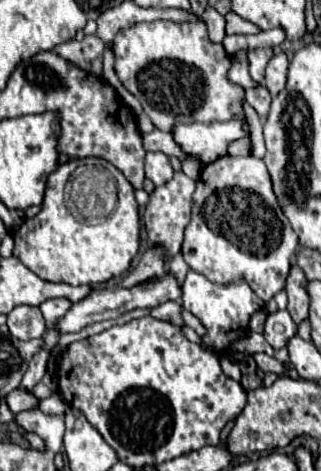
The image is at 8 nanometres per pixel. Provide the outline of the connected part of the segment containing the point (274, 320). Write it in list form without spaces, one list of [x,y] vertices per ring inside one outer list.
[[[281,310],[281,312],[273,312],[267,316],[265,320],[265,340],[275,348],[285,348],[285,342],[297,334],[297,324],[291,320],[289,312],[287,310]]]

